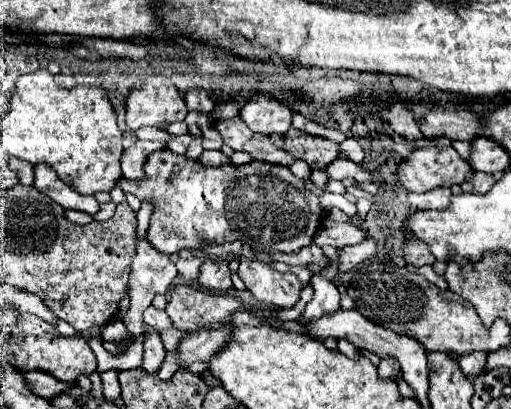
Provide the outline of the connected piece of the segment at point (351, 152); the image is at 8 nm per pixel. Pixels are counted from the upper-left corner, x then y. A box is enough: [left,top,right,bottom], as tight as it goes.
[338,138,365,163]

